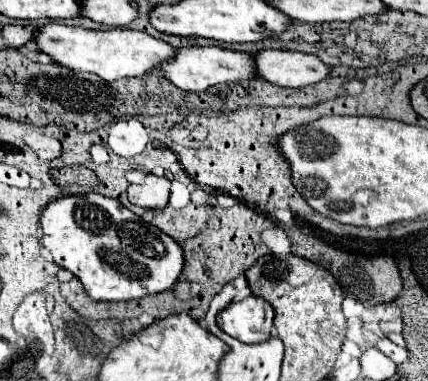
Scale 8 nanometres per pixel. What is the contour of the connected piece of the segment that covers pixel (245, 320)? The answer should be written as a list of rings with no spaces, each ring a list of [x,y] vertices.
[[[254,295],[228,305],[218,317],[218,327],[242,343],[268,341],[272,337],[272,323],[274,307]]]

